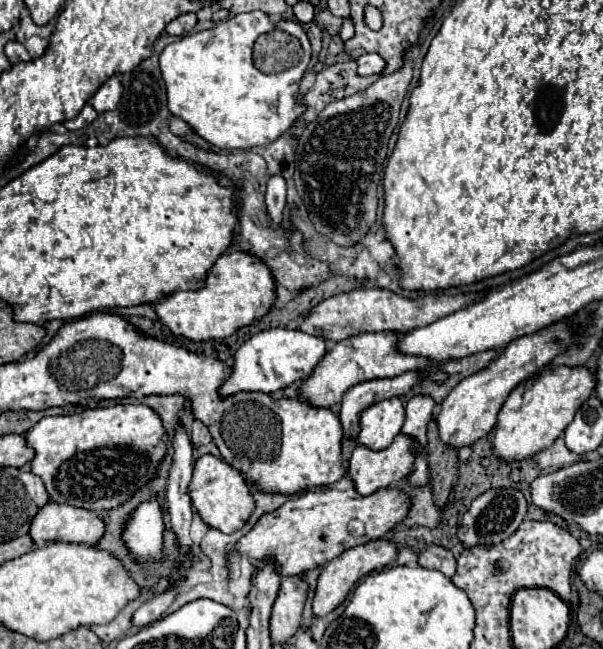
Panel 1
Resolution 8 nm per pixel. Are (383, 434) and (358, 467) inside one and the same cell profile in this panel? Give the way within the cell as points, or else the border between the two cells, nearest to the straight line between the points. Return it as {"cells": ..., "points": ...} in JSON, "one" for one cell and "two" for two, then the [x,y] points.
{"cells":"two","points":[[355,444],[363,444],[363,446],[368,446],[371,450],[383,450],[383,448],[388,448],[393,443],[397,434],[401,433]]}

